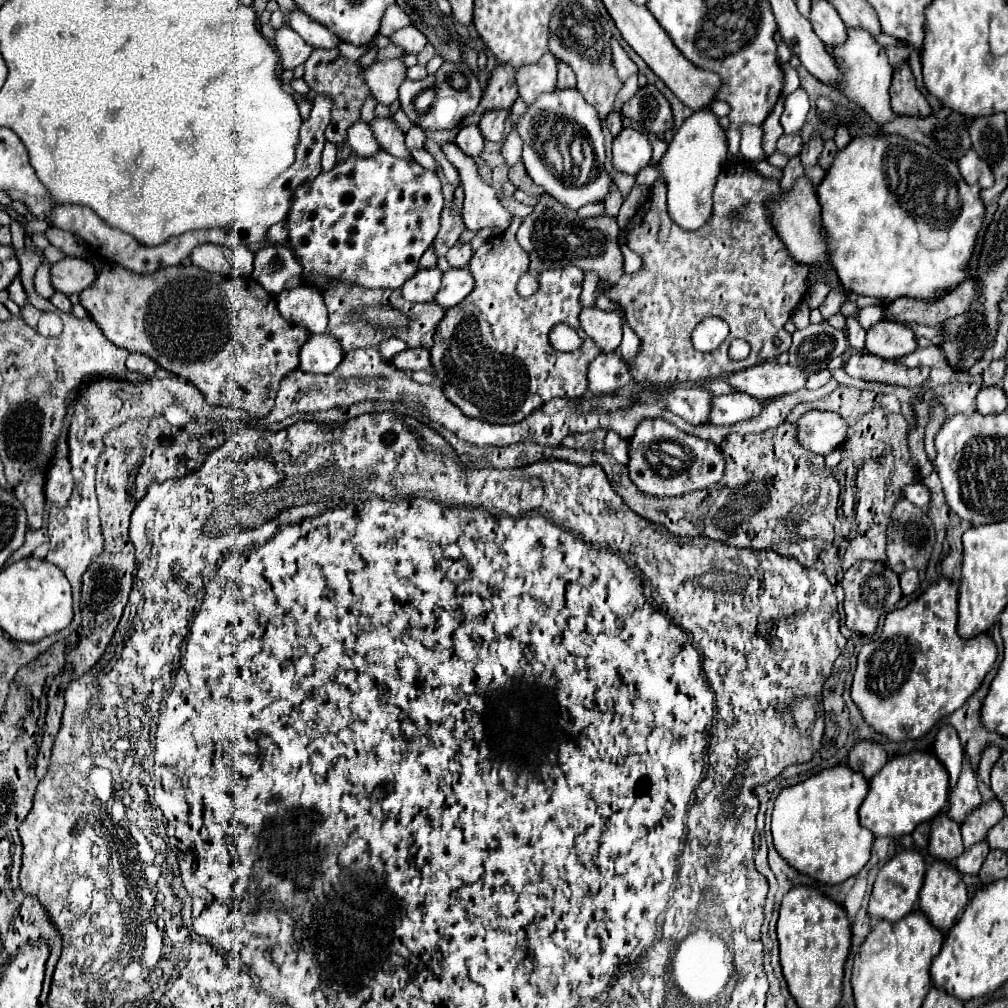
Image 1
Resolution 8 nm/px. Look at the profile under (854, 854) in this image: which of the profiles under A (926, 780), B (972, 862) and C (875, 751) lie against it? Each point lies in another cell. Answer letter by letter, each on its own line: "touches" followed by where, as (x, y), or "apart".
A: touches (858, 813)
B: apart
C: touches (858, 771)

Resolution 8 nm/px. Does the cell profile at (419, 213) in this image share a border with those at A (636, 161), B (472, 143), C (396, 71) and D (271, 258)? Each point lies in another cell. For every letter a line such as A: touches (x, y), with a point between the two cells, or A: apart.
A: apart
B: apart
C: apart
D: touches (299, 263)

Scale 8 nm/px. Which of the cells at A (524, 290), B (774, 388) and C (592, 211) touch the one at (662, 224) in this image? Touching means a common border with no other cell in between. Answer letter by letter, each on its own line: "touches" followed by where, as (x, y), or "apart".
A: touches (618, 281)
B: touches (738, 371)
C: apart

